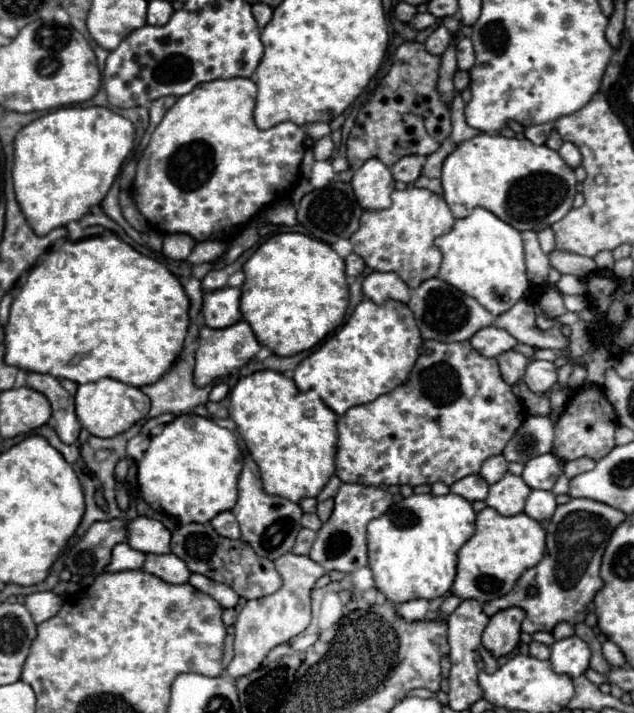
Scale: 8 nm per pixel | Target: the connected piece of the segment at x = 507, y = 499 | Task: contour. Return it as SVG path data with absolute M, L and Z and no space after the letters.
M507 472L499 482L489 486L489 496L485 504L495 508L503 516L515 516L523 512L529 492L531 488L525 484L521 476Z

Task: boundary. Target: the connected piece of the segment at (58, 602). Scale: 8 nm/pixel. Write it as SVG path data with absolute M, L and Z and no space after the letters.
M35 592L25 600L25 608L33 616L35 624L41 624L51 616L55 616L55 612L59 612L61 606L63 606L63 598L55 592Z

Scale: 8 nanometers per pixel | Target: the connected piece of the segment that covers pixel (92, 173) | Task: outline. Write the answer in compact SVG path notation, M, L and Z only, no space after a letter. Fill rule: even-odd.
M99 106L59 108L21 128L15 136L13 184L19 206L23 208L23 214L27 216L27 222L31 224L33 232L37 236L45 236L53 228L67 226L73 220L81 220L91 212L93 206L99 206L105 194L109 192L115 176L119 174L125 158L131 154L133 140L133 124L127 118L111 112L109 108Z

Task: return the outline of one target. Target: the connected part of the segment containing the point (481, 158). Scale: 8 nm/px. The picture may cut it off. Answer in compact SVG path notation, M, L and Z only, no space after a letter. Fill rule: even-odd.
M504 127L501 135L481 132L461 142L447 156L441 172L443 198L455 218L465 218L473 208L481 206L517 230L535 230L537 214L537 232L545 230L571 210L577 192L573 168L545 144L535 146L527 138L513 138L516 134L509 127Z

